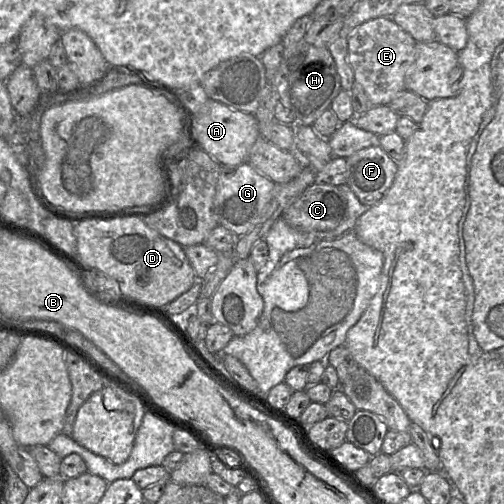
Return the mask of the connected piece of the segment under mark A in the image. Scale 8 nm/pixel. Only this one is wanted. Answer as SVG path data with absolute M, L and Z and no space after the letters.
M209 97L198 113L191 111L189 131L193 144L201 147L221 166L237 166L248 161L249 151L260 137L259 123L253 114L232 109Z

